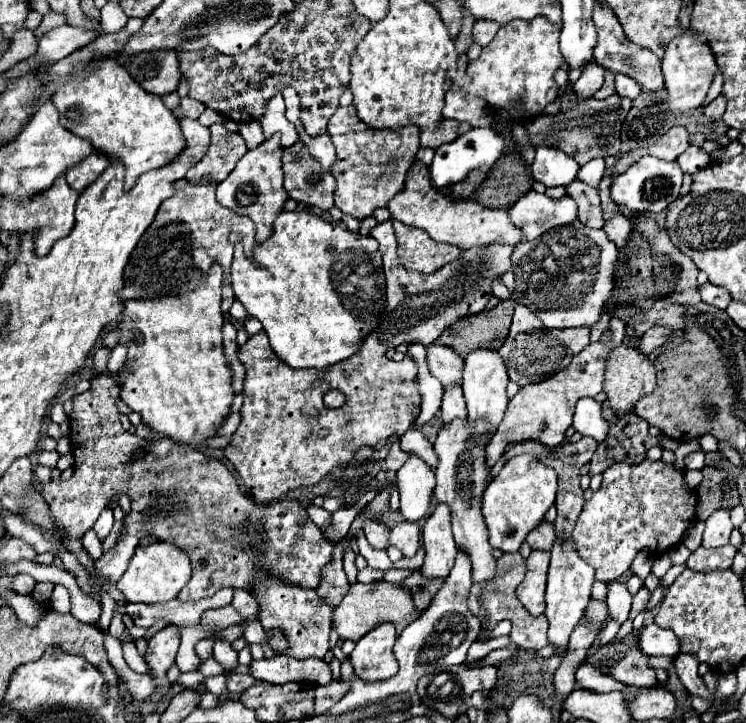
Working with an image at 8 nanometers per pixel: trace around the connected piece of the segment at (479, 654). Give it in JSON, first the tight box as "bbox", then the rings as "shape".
{"bbox":[465,640,495,664],"shape":[[[477,640],[475,644],[471,644],[465,662],[469,662],[469,664],[479,662],[479,660],[483,660],[491,650],[495,650],[495,644],[489,644],[489,640],[487,640],[487,642],[479,642],[479,640]]]}

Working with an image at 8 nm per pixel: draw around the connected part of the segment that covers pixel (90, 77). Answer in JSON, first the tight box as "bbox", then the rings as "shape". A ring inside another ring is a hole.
{"bbox":[53,60,185,190],"shape":[[[117,60],[91,62],[89,68],[59,88],[53,104],[69,132],[91,142],[97,152],[123,162],[125,190],[131,190],[143,172],[171,164],[185,150],[185,136],[173,112],[165,108],[159,96],[145,92]]]}

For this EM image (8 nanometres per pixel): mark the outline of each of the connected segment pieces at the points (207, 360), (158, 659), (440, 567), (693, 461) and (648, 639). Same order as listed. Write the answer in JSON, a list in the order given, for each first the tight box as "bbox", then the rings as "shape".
[{"bbox":[117,264,233,450],"shape":[[[219,264],[211,268],[205,286],[189,292],[187,296],[163,296],[159,300],[127,300],[123,310],[123,320],[117,324],[121,332],[119,342],[127,344],[127,362],[119,376],[123,376],[121,400],[131,406],[133,412],[139,412],[143,422],[159,436],[171,438],[177,444],[187,446],[189,450],[207,448],[205,442],[217,434],[221,424],[231,412],[233,404],[233,372],[223,354],[221,328],[223,328],[223,312],[221,312],[221,282],[223,270]]]},{"bbox":[147,624,181,684],"shape":[[[173,624],[161,628],[149,640],[147,666],[149,666],[151,676],[153,676],[153,680],[157,684],[161,684],[165,680],[167,668],[175,662],[175,656],[177,656],[177,650],[179,650],[179,642],[181,642],[181,632]]]},{"bbox":[419,504,457,580],"shape":[[[439,504],[435,512],[425,520],[423,548],[425,560],[419,568],[421,576],[429,580],[447,578],[457,556],[457,546],[451,532],[451,512],[447,504]]]},{"bbox":[685,450,705,470],"shape":[[[695,450],[695,452],[689,452],[685,456],[685,468],[687,470],[701,470],[705,466],[705,452],[703,450]]]},{"bbox":[639,624,679,658],"shape":[[[657,624],[643,626],[639,632],[639,650],[645,652],[647,656],[671,656],[675,658],[679,654],[679,638],[671,632],[665,630]]]}]

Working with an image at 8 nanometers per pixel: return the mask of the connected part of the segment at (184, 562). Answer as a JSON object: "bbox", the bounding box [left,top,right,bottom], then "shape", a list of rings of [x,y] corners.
{"bbox":[117,542,191,604],"shape":[[[157,542],[149,546],[137,546],[135,554],[129,562],[127,572],[117,582],[117,588],[123,592],[127,602],[145,602],[145,604],[163,604],[175,600],[179,590],[191,578],[189,556],[167,542]]]}

